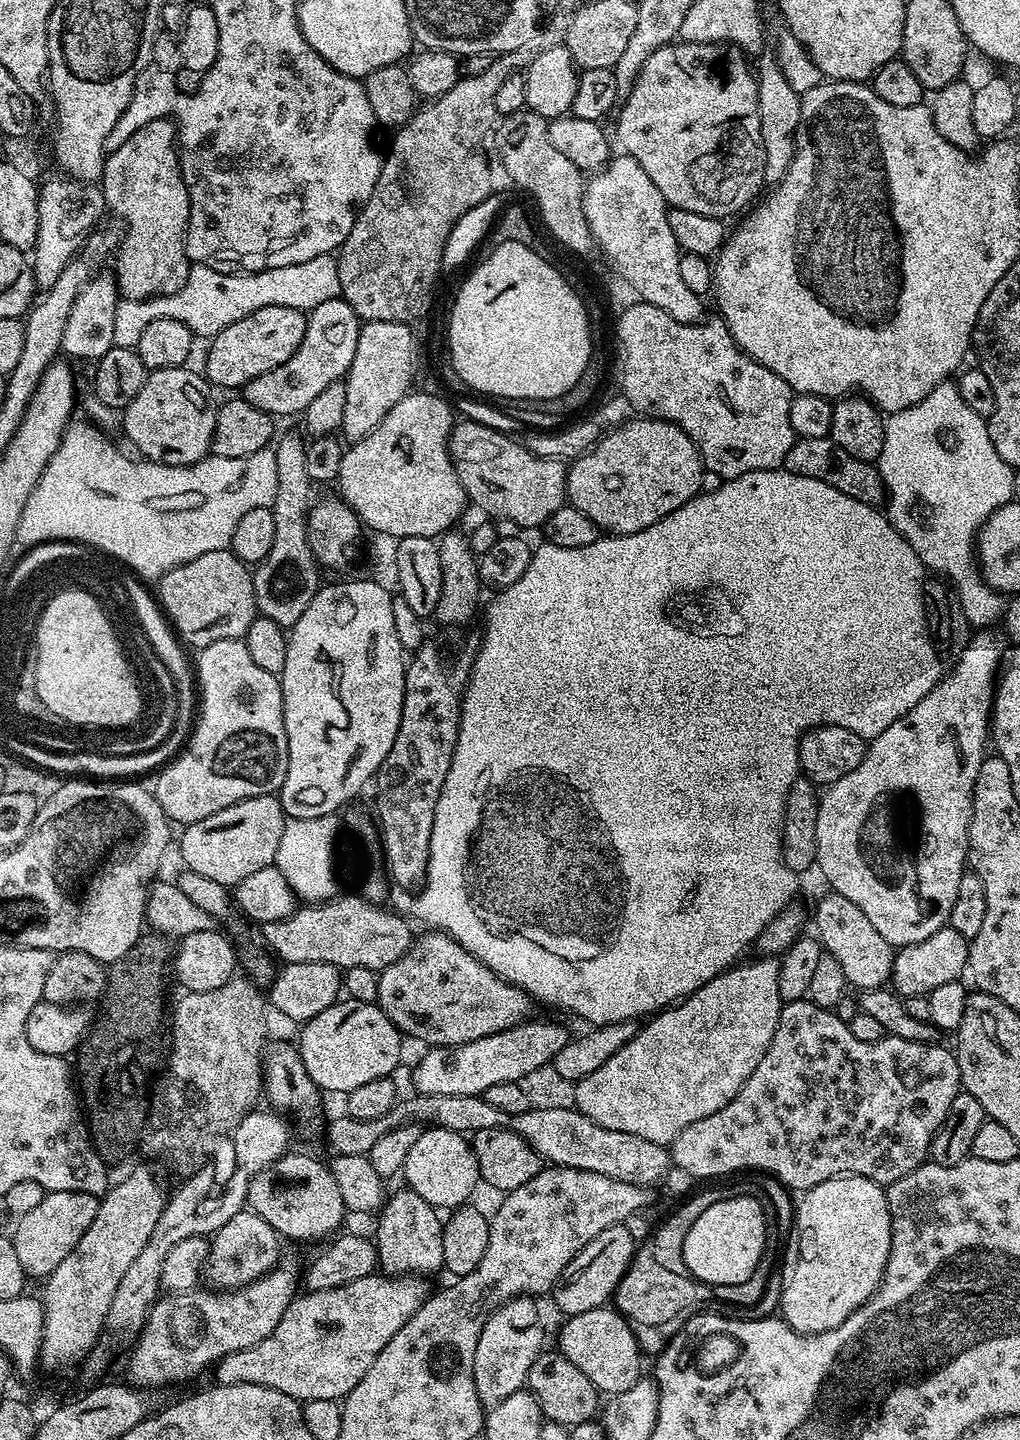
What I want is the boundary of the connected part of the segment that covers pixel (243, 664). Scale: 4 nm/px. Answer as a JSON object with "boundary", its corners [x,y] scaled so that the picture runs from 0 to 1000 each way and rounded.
{"boundary":[[[238,444],[206,446],[206,449],[195,451],[193,456],[190,467],[194,470],[196,498],[175,524],[151,539],[155,560],[166,570],[176,574],[206,568],[206,565],[214,565],[214,563],[241,554],[274,551],[276,543],[280,543],[282,531],[273,470],[252,463]]]}

